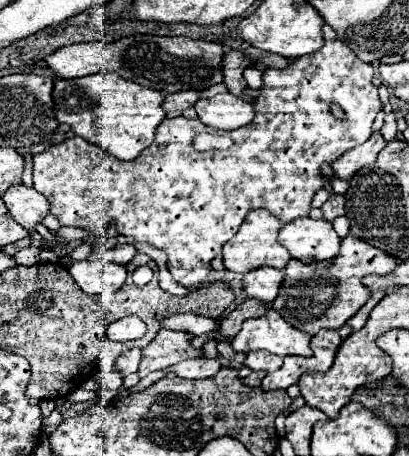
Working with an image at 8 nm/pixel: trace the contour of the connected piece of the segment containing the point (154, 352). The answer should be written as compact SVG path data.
M159 329L157 337L143 347L143 359L139 363L139 375L145 377L151 371L159 371L171 367L183 359L203 355L203 349L195 349L191 345L193 335L185 331L169 331Z

